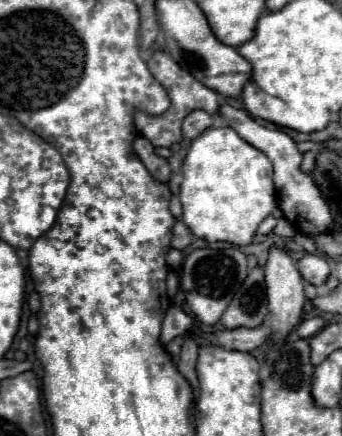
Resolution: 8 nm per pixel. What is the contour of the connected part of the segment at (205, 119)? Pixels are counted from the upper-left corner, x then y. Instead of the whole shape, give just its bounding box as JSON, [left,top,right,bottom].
[183,109,213,141]

